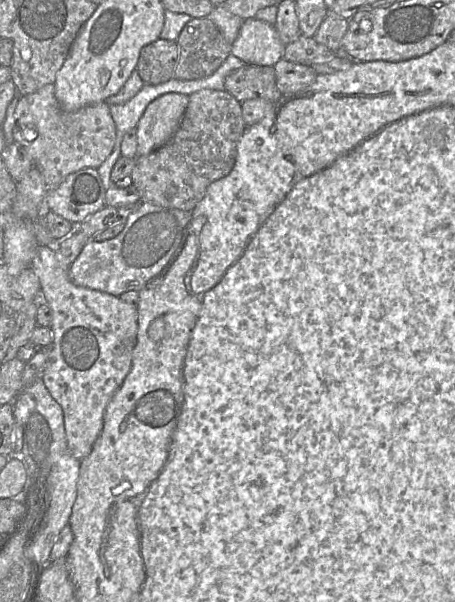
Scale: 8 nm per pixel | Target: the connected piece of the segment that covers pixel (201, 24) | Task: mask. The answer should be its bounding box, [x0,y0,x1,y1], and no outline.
[174,17,231,80]

